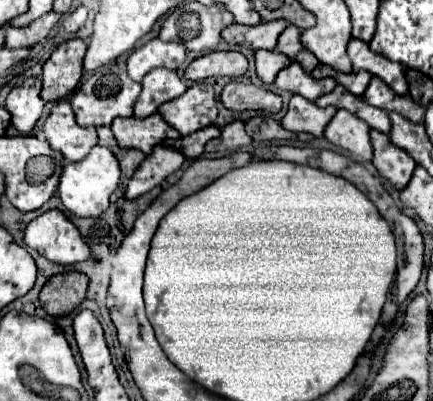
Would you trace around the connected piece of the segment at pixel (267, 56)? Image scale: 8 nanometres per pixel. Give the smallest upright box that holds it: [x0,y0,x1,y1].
[256,50,290,84]

